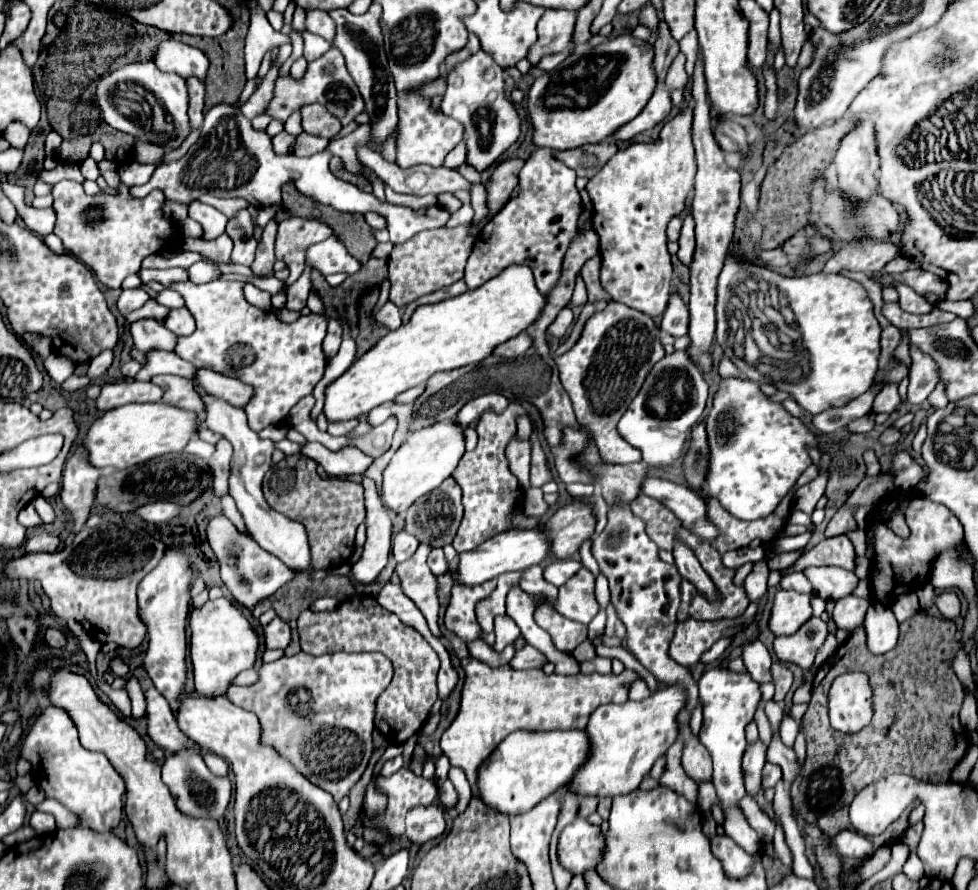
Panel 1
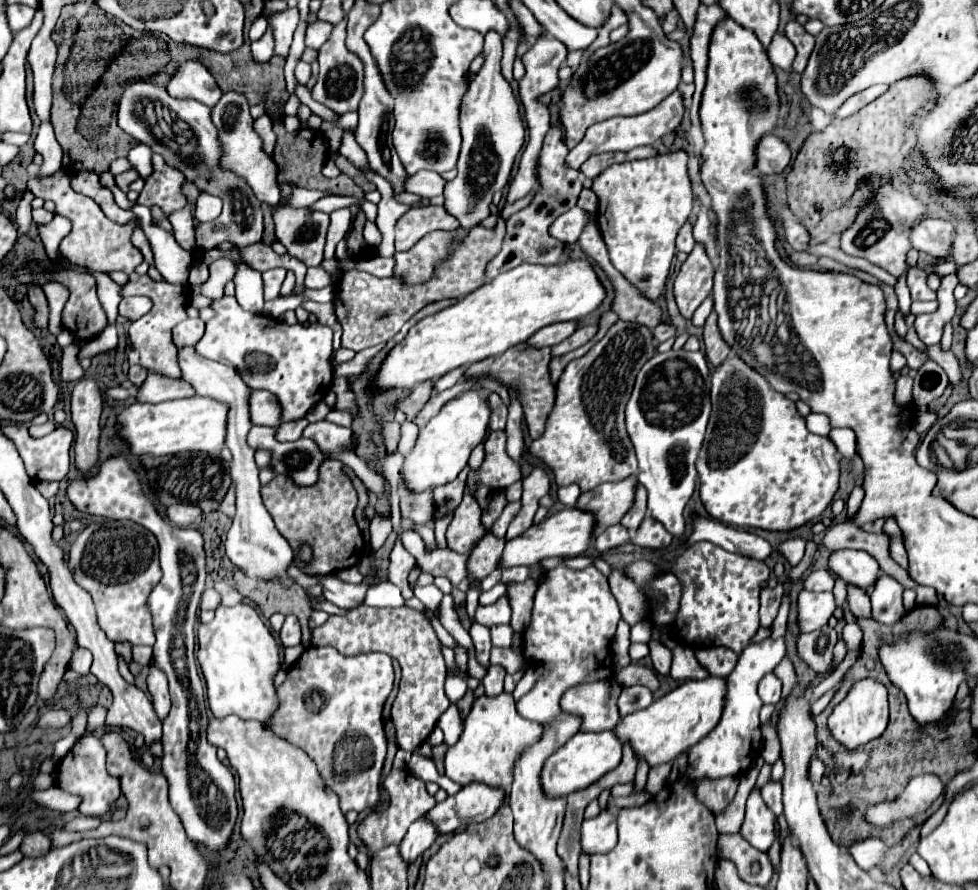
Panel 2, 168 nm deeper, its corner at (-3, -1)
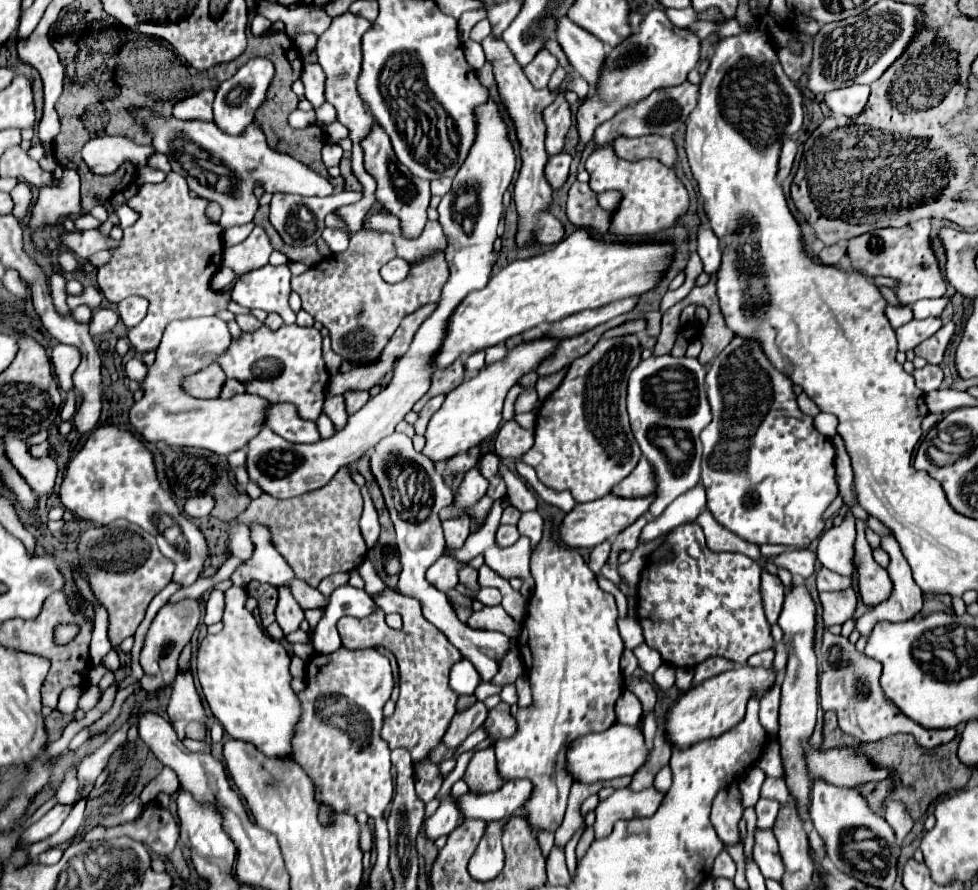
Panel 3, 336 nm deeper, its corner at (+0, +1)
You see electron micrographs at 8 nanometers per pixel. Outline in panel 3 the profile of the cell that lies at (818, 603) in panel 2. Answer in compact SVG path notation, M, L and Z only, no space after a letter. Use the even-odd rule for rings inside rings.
M854 589L820 593L818 599L822 605L822 621L826 627L834 623L842 625L856 611L856 591Z

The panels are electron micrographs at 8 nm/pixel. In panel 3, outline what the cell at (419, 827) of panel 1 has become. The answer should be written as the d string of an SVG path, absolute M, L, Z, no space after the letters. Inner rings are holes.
M512 779L506 781L498 791L468 791L466 795L456 797L456 805L460 805L464 819L500 821L524 805L524 799L528 799L528 791L532 791L532 783L528 783L526 779Z

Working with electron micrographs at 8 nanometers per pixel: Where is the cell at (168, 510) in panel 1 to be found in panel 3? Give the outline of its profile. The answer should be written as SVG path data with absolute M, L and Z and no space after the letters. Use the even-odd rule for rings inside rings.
M208 495L190 497L190 499L186 499L186 503L184 503L184 513L186 513L188 517L192 517L192 519L198 519L198 517L210 515L212 507L214 507L214 501L212 501L212 497L208 497Z

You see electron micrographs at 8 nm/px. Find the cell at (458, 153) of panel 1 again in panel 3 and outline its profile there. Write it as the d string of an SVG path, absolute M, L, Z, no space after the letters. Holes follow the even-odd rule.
M444 177L440 179L432 180L430 183L431 193L436 196L444 196L452 185L452 179L449 177Z

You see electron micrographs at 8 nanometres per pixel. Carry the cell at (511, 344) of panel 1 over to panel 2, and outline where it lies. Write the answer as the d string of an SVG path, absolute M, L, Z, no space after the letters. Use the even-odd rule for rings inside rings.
M563 321L563 323L553 323L553 325L547 325L543 329L539 329L535 335L531 335L527 339L527 343L531 347L553 347L561 341L565 341L569 335L573 335L573 331L577 329L579 321Z

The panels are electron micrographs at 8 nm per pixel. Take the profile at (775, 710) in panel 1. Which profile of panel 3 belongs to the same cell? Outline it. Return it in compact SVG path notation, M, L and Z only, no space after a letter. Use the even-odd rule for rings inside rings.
M766 777L760 795L768 797L768 799L776 799L780 803L792 803L792 797L786 789L786 781L780 777Z

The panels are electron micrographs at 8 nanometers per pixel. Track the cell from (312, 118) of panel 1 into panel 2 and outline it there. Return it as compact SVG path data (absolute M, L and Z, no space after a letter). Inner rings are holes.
M300 60L295 68L295 77L297 81L305 85L312 75L311 65Z

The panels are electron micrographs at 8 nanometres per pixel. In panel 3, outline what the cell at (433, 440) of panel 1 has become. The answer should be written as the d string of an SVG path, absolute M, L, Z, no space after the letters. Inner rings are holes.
M542 337L534 343L522 343L522 345L514 347L506 355L504 361L482 367L476 377L458 385L458 389L452 389L446 395L446 401L442 403L442 407L432 415L432 419L428 423L428 429L424 435L426 445L422 449L422 455L428 457L434 465L440 465L440 463L448 461L450 457L454 457L458 453L466 453L468 449L476 447L482 439L494 435L502 421L502 403L504 403L508 389L512 385L516 385L516 381L524 373L536 369L540 365L540 361L554 351L556 345L558 345L556 339L546 339L546 337Z

